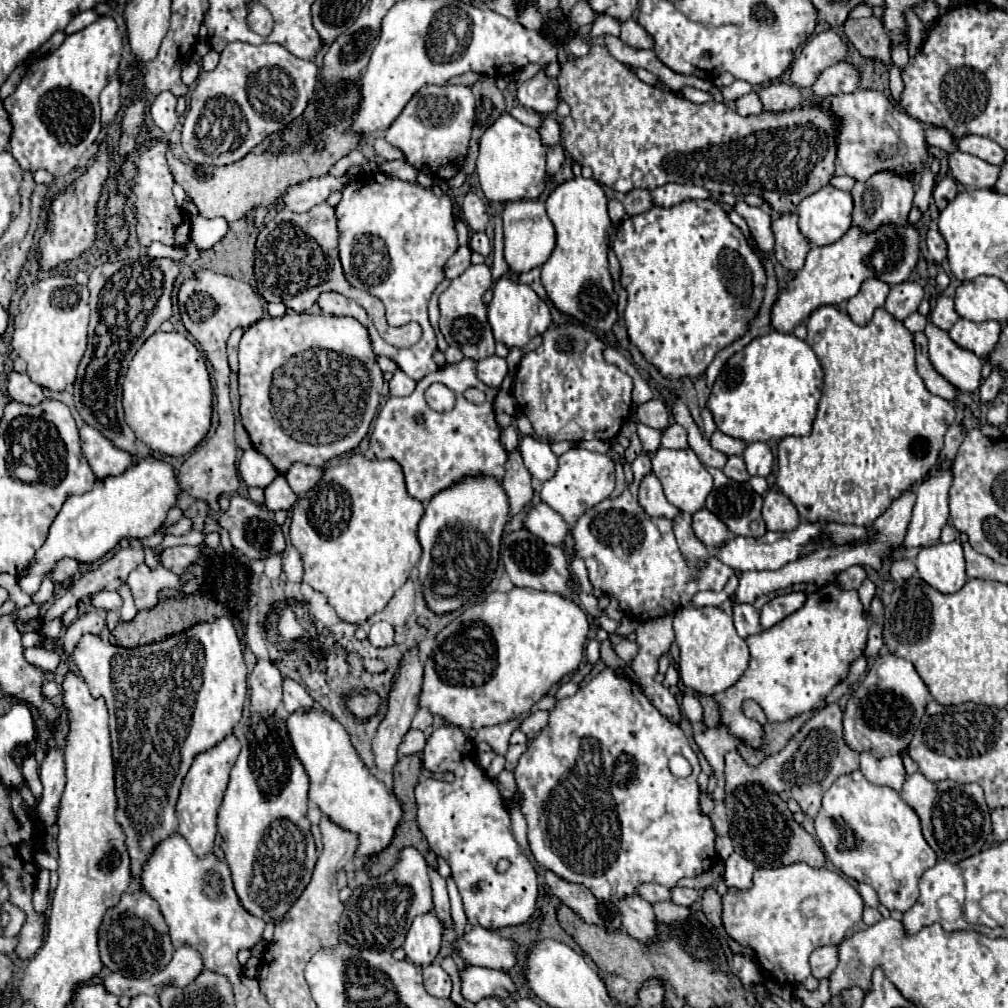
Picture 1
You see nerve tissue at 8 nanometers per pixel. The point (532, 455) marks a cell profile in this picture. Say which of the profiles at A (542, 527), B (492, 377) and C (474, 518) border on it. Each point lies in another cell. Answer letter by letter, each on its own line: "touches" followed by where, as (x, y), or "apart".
A: apart
B: apart
C: apart

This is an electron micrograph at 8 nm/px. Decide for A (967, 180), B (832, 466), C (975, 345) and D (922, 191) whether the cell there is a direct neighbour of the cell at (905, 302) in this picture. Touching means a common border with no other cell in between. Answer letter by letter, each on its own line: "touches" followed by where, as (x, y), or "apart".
A: apart
B: touches (891, 315)
C: apart
D: apart

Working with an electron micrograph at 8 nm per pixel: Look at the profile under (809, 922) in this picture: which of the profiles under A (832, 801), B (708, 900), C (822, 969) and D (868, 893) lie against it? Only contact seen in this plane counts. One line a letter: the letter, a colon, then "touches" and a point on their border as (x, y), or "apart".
A: touches (841, 873)
B: touches (720, 912)
C: touches (809, 957)
D: touches (860, 895)

